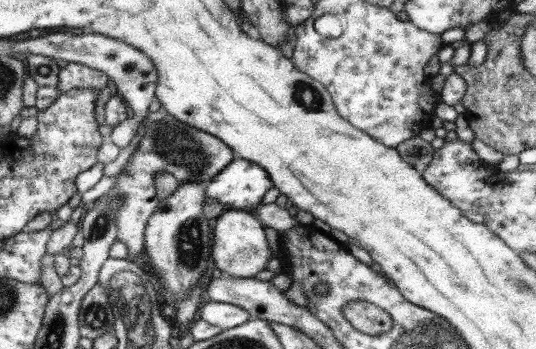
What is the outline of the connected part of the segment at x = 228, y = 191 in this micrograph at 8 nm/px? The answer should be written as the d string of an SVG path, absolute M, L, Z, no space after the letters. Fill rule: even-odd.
M235 157L230 165L218 173L206 186L206 198L212 198L229 209L250 210L260 204L272 180L260 165Z

